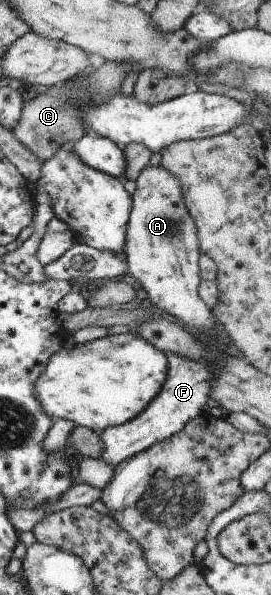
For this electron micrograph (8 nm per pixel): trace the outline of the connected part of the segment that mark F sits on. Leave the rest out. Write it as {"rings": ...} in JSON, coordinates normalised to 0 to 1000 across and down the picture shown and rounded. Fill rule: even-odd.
{"rings":[[[613,593],[609,600],[616,627],[587,661],[491,704],[443,716],[387,719],[365,729],[380,743],[380,761],[362,771],[424,783],[672,723],[697,706],[764,689],[760,672],[768,672],[775,644],[786,639],[779,615],[745,603],[708,605],[642,593]]]}

